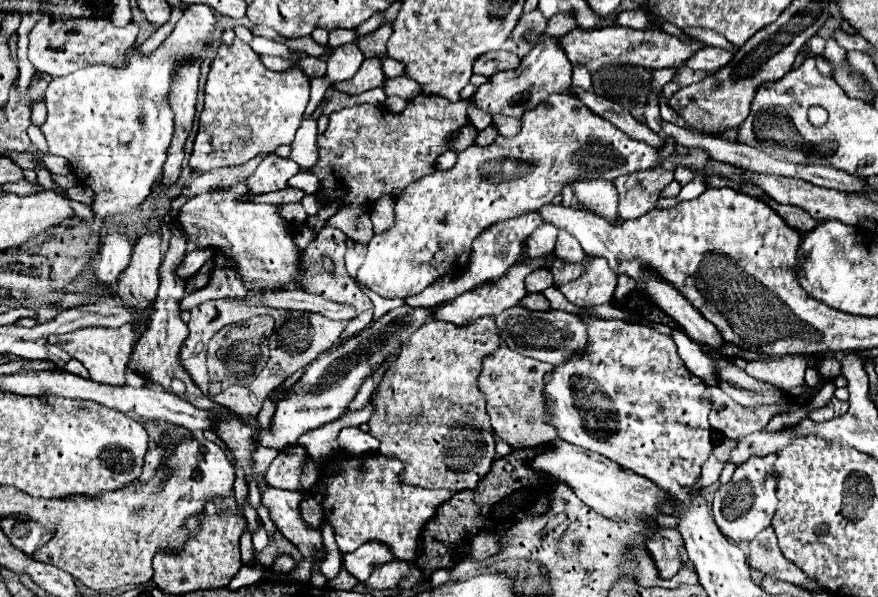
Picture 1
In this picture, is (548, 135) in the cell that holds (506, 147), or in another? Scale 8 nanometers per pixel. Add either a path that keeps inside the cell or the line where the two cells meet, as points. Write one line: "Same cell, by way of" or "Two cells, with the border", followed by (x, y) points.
Same cell, by way of (530, 138)

